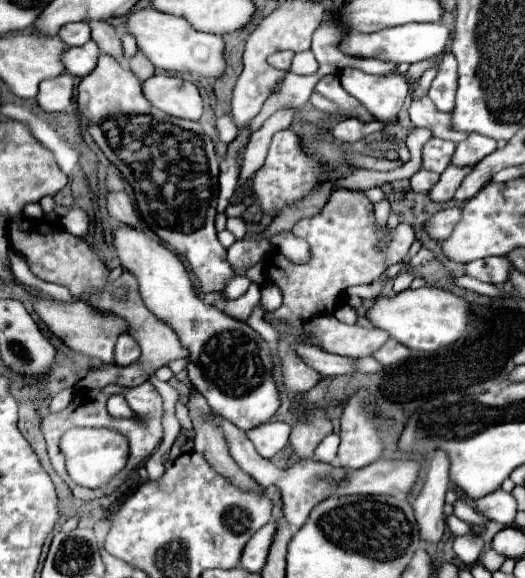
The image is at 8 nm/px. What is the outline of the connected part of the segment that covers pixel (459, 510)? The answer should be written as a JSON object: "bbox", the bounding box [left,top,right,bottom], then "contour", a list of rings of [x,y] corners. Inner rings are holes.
{"bbox":[454,498,488,524],"contour":[[[458,498],[458,500],[454,502],[454,514],[456,514],[460,520],[468,522],[468,524],[486,524],[486,522],[488,522],[482,514],[478,514],[478,512],[476,512],[466,500],[462,500],[462,498]]]}

